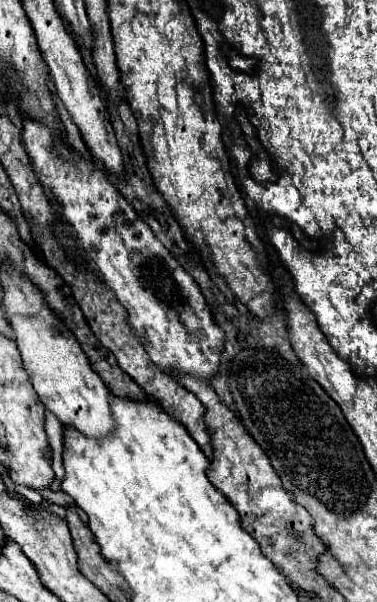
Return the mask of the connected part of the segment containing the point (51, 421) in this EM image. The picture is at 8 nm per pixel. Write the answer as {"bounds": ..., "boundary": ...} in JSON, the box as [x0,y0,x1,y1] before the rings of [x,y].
{"bounds":[45,410,65,481],"boundary":[[[49,410],[45,412],[45,432],[48,438],[48,442],[52,449],[52,468],[55,473],[55,477],[60,481],[65,476],[63,467],[63,441],[62,441],[62,424],[58,421],[56,416]]]}

